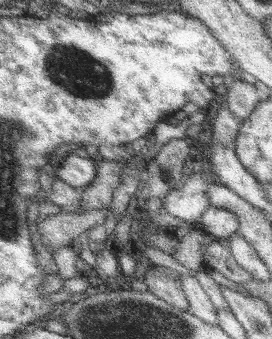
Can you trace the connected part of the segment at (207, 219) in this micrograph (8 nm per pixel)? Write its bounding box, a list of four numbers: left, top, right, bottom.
[198,205,241,241]

